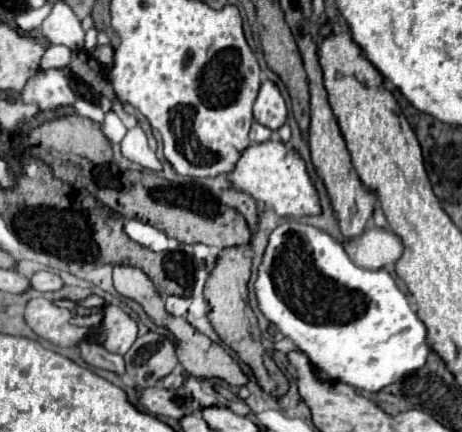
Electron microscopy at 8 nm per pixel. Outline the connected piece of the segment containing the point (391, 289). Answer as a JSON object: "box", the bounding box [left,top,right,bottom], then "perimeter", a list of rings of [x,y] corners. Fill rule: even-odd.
{"box":[254,220,430,392],"perimeter":[[[288,220],[270,234],[258,266],[254,292],[260,312],[308,356],[312,366],[358,390],[378,392],[394,384],[422,368],[430,354],[424,344],[426,326],[412,310],[408,296],[398,288],[396,280],[386,270],[370,272],[358,268],[350,262],[340,240],[310,224]]]}

